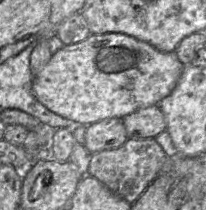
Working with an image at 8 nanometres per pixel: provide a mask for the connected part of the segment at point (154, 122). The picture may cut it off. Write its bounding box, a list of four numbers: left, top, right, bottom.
[123,105,166,139]

